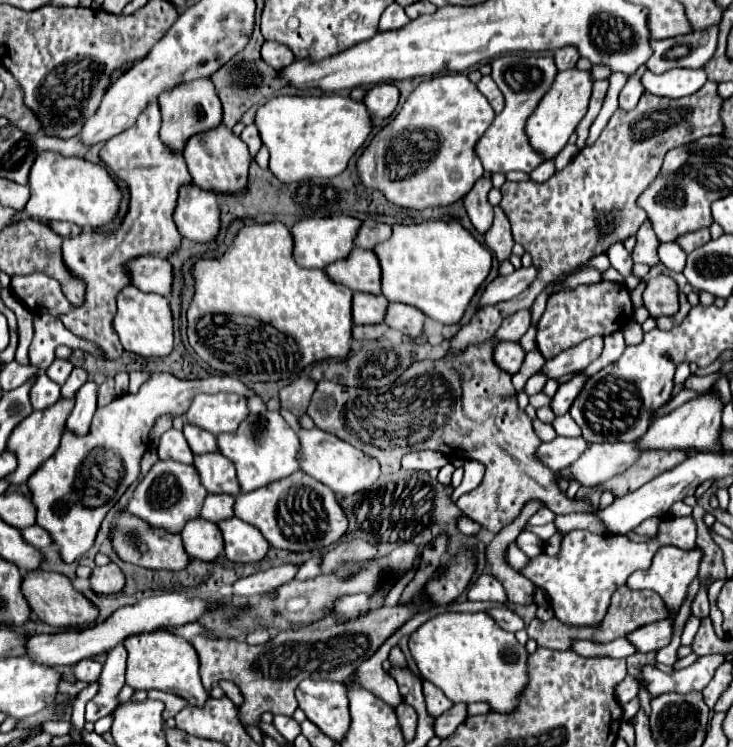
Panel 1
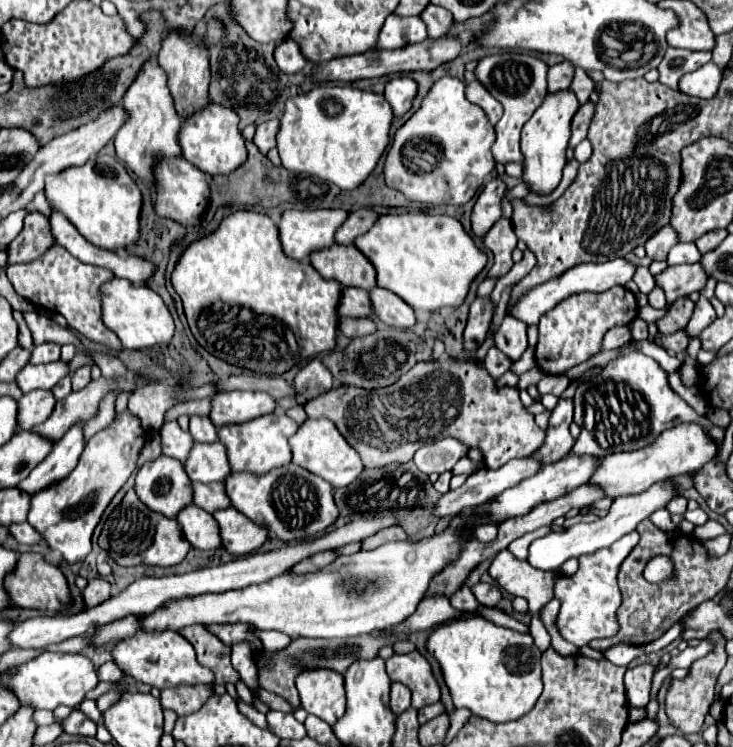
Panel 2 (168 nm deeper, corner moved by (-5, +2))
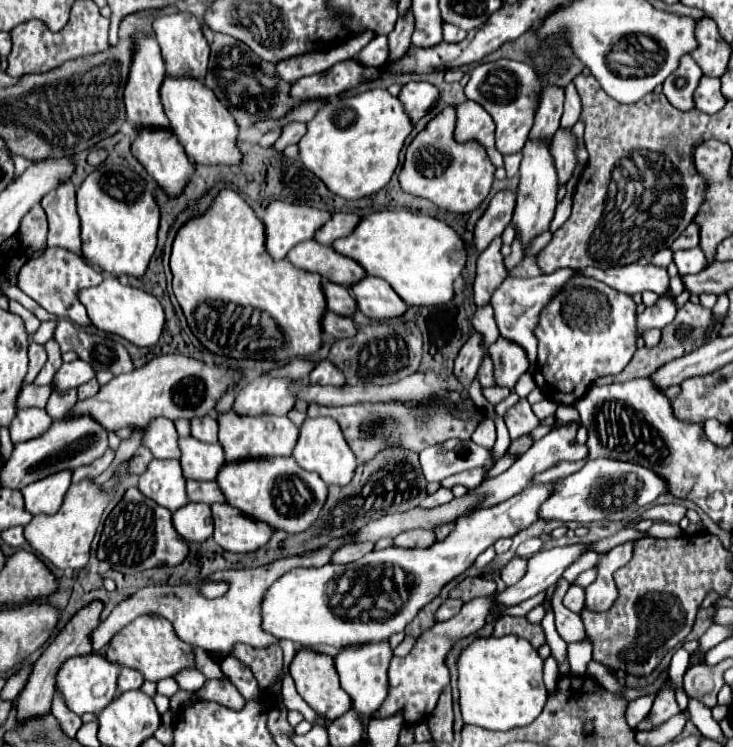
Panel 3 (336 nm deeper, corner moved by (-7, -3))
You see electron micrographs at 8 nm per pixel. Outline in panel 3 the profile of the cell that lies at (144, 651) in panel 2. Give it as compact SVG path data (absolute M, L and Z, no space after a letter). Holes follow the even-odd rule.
M144 614L138 616L136 620L132 620L128 626L124 626L108 644L106 648L106 658L112 662L118 662L126 668L134 668L138 672L144 674L146 680L158 682L164 678L172 678L176 676L180 670L194 666L194 654L192 654L192 646L184 644L176 632L174 626L162 618L162 616L154 616L154 614Z

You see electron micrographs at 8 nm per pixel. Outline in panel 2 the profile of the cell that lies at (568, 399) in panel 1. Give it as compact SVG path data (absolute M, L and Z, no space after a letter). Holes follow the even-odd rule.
M560 399L558 405L552 409L550 427L546 431L546 441L534 457L540 457L544 463L554 463L566 457L574 445L574 439L568 431L572 423L572 399Z

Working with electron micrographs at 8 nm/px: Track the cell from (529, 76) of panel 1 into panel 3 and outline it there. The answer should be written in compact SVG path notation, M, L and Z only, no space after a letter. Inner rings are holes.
M496 60L480 64L472 70L470 82L464 86L464 94L468 100L478 102L496 124L496 148L502 154L516 154L526 144L532 122L534 122L534 104L538 96L540 84L534 68L524 62L514 60Z

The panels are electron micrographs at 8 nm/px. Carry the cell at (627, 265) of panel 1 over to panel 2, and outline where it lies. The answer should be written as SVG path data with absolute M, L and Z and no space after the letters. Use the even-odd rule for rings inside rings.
M638 265L636 267L636 275L634 275L634 283L638 285L638 289L642 291L642 293L650 293L652 289L654 289L654 277L652 277L652 273L648 271L648 267L642 267L642 265Z

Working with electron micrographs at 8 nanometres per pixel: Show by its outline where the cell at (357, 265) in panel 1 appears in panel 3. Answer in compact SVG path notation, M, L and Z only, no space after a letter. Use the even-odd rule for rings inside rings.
M306 240L302 244L296 244L286 258L298 268L316 272L324 280L342 286L352 286L366 276L364 268L358 262L338 254L332 246L318 244L316 240Z

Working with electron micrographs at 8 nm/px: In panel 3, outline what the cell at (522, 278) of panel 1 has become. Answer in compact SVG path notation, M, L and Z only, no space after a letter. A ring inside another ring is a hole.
M474 334L460 350L456 362L454 362L454 376L458 380L462 380L462 376L466 376L468 382L472 382L476 378L476 372L478 372L478 366L482 362L482 356L484 356L484 350L480 346L482 342L482 336L480 334Z

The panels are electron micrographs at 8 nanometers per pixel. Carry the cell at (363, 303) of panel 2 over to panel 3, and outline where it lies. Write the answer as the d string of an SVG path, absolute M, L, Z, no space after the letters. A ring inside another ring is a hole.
M324 282L324 296L326 296L326 308L340 314L340 316L352 316L356 312L356 302L346 286Z

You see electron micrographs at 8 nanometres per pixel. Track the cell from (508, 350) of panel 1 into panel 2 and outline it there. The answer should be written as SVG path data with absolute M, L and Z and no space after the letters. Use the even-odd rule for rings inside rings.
M490 347L484 359L484 367L488 369L488 373L498 379L502 377L506 371L510 371L512 367L512 359L508 359L508 355L504 355L502 351L496 351L496 347Z

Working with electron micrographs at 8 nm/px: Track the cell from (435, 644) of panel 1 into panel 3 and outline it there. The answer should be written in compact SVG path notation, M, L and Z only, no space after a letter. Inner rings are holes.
M478 638L458 658L460 708L466 724L486 730L512 730L532 724L546 700L548 692L542 684L542 664L538 650L526 638Z

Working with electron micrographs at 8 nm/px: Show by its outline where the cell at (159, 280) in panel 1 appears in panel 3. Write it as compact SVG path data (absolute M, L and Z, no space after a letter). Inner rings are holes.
M66 180L58 188L48 192L40 204L50 224L48 246L68 248L80 254L80 218L76 214L74 194L76 190L72 182Z

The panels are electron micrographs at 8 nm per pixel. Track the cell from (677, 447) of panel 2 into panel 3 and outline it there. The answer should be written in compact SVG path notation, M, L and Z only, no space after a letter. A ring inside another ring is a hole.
M594 458L588 460L578 472L572 476L564 478L558 482L552 490L552 494L544 500L544 504L538 510L538 518L546 522L580 522L580 524L590 524L590 522L622 522L628 516L632 516L640 508L630 508L630 506L648 506L654 502L660 494L666 492L666 482L662 482L660 476L656 476L652 470L632 464L632 462L620 462L620 460L610 460L610 458ZM602 482L612 482L612 494L616 498L598 498L600 484Z

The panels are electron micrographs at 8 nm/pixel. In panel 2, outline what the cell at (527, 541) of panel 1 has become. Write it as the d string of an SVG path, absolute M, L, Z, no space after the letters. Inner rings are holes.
M666 479L666 481L654 483L648 491L642 491L642 493L636 493L636 495L624 495L620 499L614 499L610 511L604 517L598 517L596 521L590 521L590 523L576 523L576 525L568 527L562 533L550 533L546 537L534 539L530 543L528 563L534 569L552 571L552 569L558 569L570 557L580 557L580 555L592 553L592 551L596 551L600 547L608 547L614 541L618 541L620 537L624 537L630 531L634 531L638 527L638 523L648 519L654 511L664 509L674 497L678 497L678 485L672 479Z

